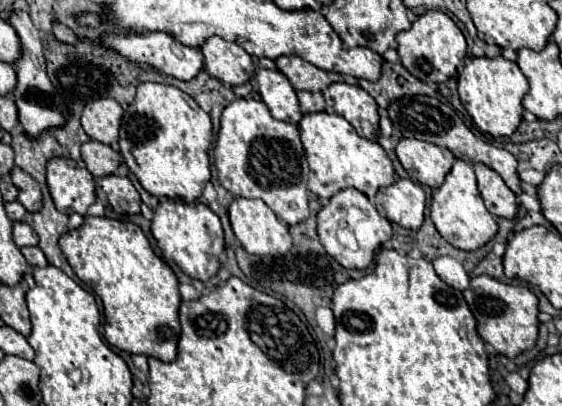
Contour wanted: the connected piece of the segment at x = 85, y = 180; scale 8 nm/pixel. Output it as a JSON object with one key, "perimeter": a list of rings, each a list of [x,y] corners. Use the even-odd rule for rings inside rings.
{"perimeter":[[[56,156],[48,160],[46,178],[50,196],[62,214],[86,214],[88,206],[96,202],[92,174],[78,166],[72,158]]]}

